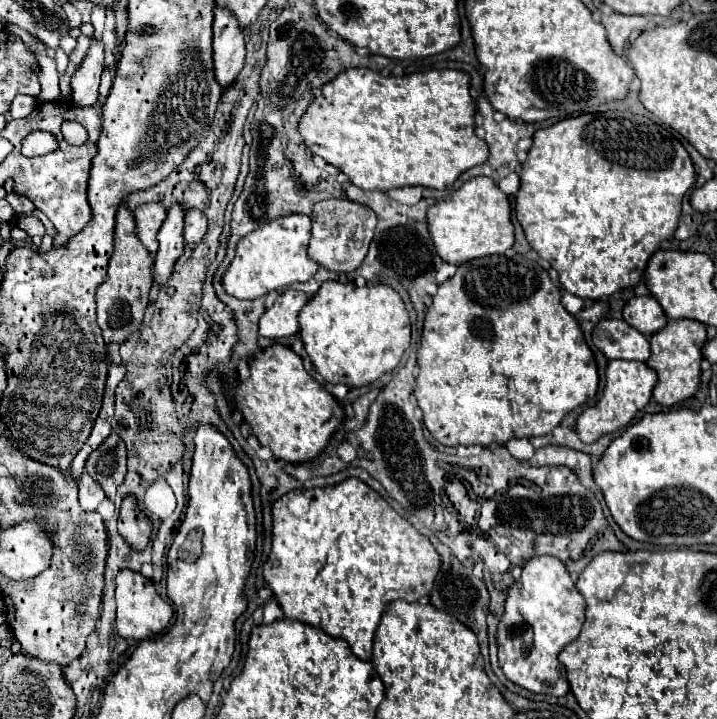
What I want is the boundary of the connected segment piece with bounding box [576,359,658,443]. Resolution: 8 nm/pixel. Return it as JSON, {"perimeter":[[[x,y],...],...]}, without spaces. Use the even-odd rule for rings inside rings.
{"perimeter":[[[622,359],[610,361],[606,369],[606,389],[602,393],[602,399],[594,407],[584,409],[576,421],[578,437],[584,443],[594,443],[608,433],[626,429],[628,423],[634,419],[634,415],[640,409],[644,409],[652,399],[652,391],[656,383],[658,383],[656,371],[652,371],[652,367],[648,367],[642,361],[622,361]]]}

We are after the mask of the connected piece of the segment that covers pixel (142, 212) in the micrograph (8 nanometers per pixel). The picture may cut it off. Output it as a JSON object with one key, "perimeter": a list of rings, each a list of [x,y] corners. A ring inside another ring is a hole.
{"perimeter":[[[146,203],[134,211],[136,221],[136,235],[142,241],[142,245],[150,251],[150,255],[156,255],[158,249],[158,231],[166,219],[166,209],[158,203]]]}

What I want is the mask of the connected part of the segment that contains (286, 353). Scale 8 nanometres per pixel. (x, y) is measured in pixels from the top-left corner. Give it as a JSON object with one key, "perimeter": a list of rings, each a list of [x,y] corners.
{"perimeter":[[[280,343],[258,353],[250,365],[250,379],[238,381],[230,401],[252,425],[260,445],[270,447],[276,459],[288,463],[308,463],[316,459],[332,441],[338,425],[344,423],[342,403],[326,391],[304,367],[302,359]]]}

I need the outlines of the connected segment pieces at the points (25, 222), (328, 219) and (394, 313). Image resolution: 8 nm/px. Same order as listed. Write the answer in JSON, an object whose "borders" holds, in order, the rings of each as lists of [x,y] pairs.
{"borders":[[[[26,215],[26,217],[18,219],[18,221],[16,221],[16,227],[24,229],[24,231],[26,231],[30,237],[34,237],[34,235],[44,237],[44,235],[46,235],[46,229],[44,229],[42,221],[40,221],[36,215]]],[[[350,199],[320,201],[312,211],[312,239],[308,245],[308,255],[330,271],[350,273],[364,261],[368,245],[374,237],[374,229],[376,213],[370,207],[354,203]]],[[[324,281],[298,315],[300,339],[316,371],[328,383],[362,387],[390,373],[410,347],[412,325],[400,293],[384,283],[358,287],[354,281]]]]}

